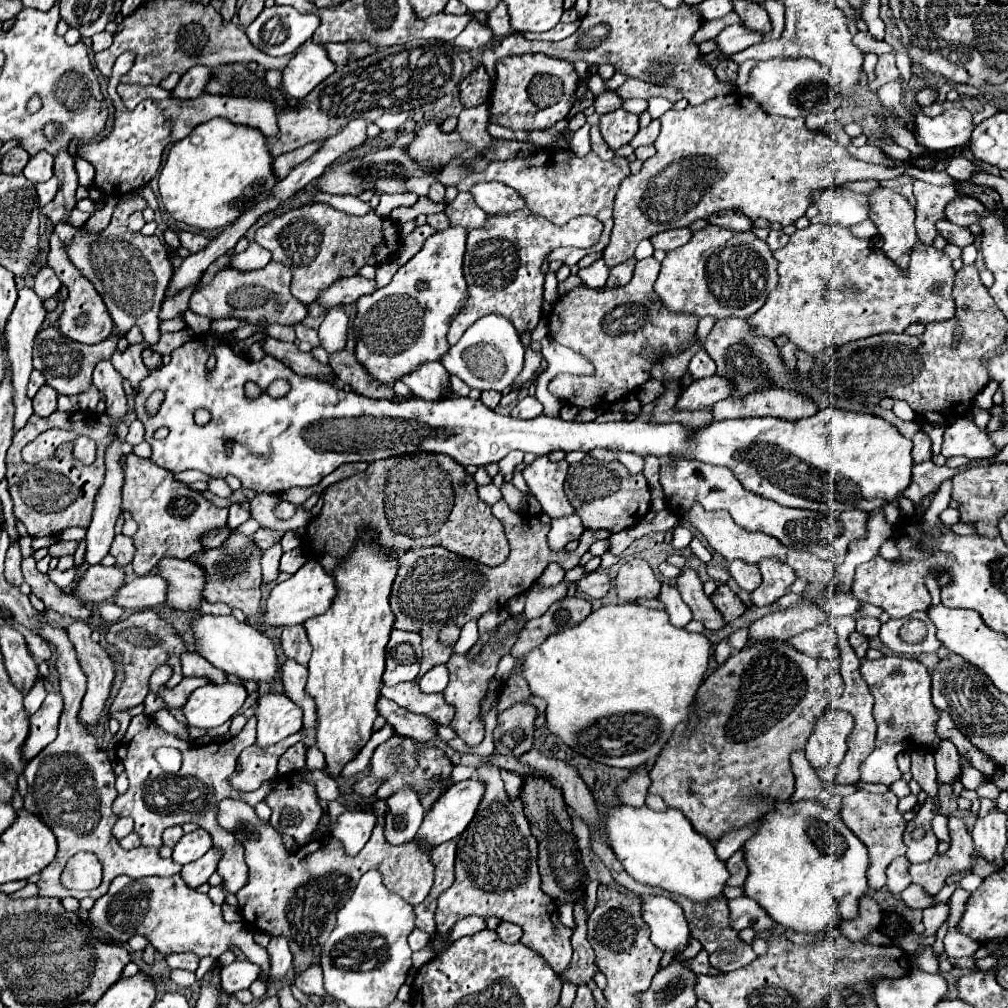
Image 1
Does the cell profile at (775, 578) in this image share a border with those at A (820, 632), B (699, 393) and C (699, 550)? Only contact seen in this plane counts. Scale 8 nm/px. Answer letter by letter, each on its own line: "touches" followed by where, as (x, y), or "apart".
A: apart
B: apart
C: apart

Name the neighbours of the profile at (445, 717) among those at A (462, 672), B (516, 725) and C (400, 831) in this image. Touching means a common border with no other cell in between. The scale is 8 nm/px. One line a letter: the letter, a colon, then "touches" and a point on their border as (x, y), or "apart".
A: touches (451, 705)
B: apart
C: apart

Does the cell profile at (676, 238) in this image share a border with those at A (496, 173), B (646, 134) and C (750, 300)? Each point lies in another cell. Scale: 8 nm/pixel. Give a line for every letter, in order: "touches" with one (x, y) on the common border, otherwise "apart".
A: apart
B: apart
C: touches (682, 245)

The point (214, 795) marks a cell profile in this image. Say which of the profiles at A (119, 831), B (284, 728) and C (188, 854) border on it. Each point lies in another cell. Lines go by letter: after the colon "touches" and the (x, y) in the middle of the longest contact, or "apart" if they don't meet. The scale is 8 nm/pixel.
A: touches (131, 819)
B: touches (255, 729)
C: touches (210, 835)

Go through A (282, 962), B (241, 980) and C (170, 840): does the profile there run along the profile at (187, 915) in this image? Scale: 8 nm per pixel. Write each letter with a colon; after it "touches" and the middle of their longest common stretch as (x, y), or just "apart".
A: touches (267, 960)
B: touches (255, 963)
C: apart

